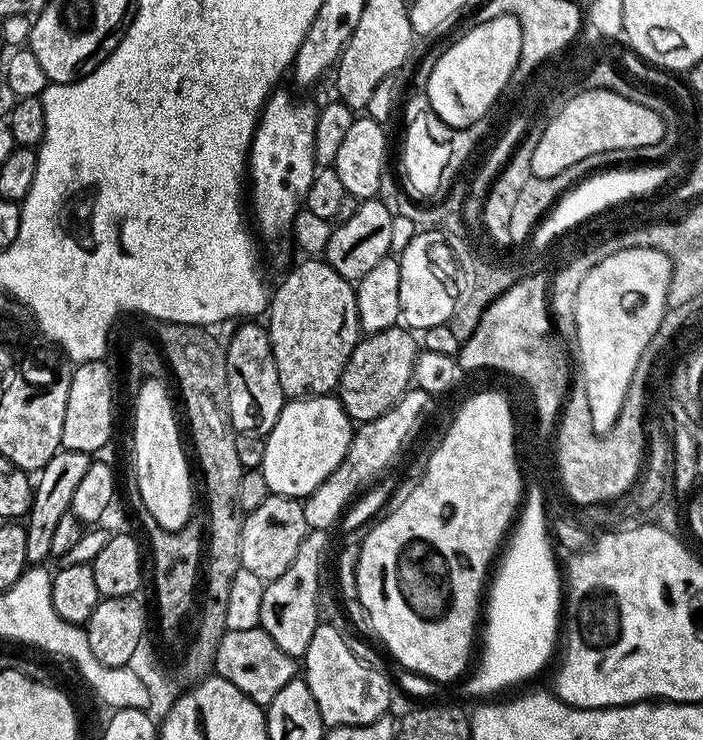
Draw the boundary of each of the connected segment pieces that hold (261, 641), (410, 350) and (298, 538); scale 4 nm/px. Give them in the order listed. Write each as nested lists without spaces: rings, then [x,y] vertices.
[[[261,627],[250,630],[228,630],[225,632],[222,642],[218,642],[216,651],[215,675],[221,676],[226,682],[238,686],[246,698],[250,698],[255,704],[266,706],[286,686],[286,682],[297,679],[298,664],[286,650],[281,650],[278,642],[270,638]]]
[[[397,326],[365,335],[354,346],[354,350],[342,370],[338,385],[338,399],[346,410],[349,420],[360,424],[368,424],[374,418],[385,416],[402,399],[404,393],[409,391],[410,385],[413,383],[412,371],[416,365],[418,355],[416,340],[411,335],[415,336],[407,327]]]
[[[269,494],[258,510],[244,516],[240,567],[250,570],[250,574],[258,574],[265,582],[286,574],[309,531],[303,503],[297,497]]]

